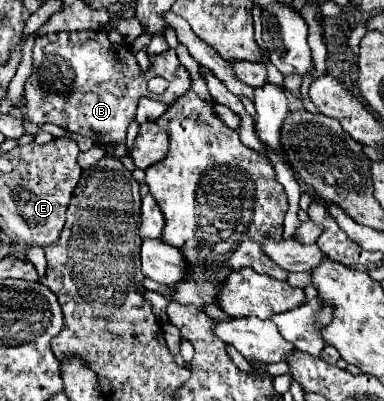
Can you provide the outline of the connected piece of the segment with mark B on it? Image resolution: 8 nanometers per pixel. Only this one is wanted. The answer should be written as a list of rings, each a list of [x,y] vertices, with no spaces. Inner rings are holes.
[[[76,30],[76,32],[54,32],[36,38],[34,44],[34,56],[32,56],[32,74],[26,80],[24,86],[24,132],[26,134],[38,134],[44,124],[56,124],[64,130],[88,136],[92,140],[98,140],[98,144],[124,144],[126,142],[126,130],[128,124],[136,116],[138,100],[144,96],[156,98],[164,104],[172,104],[180,92],[186,92],[190,88],[190,74],[180,64],[176,52],[170,48],[158,56],[150,58],[150,70],[140,72],[134,56],[130,54],[126,44],[112,44],[106,40],[102,30]],[[152,76],[162,76],[170,80],[170,86],[164,94],[154,94],[148,90],[148,80]]]

